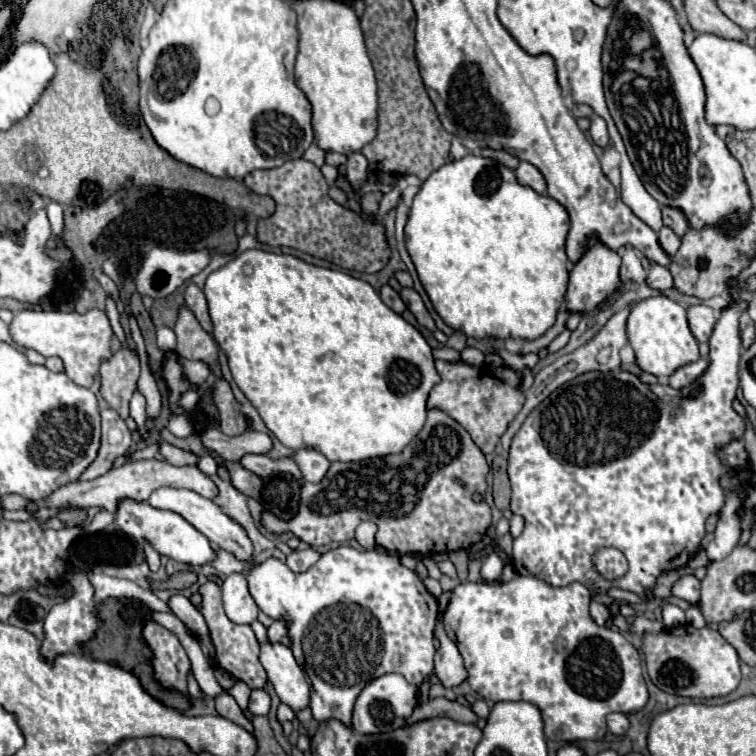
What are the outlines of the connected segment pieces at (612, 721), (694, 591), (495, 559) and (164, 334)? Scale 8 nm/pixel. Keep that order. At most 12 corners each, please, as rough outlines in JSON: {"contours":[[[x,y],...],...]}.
{"contours":[[[613,712],[607,716],[611,734],[621,736],[629,730],[629,718]],[[681,576],[671,594],[699,602],[699,580],[695,576]],[[495,552],[481,566],[481,578],[495,582],[501,578],[503,560]],[[167,327],[156,328],[157,346],[175,350],[175,332]]]}

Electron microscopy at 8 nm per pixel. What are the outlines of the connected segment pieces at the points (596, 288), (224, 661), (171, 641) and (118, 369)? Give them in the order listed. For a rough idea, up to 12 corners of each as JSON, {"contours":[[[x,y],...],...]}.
{"contours":[[[597,238],[573,266],[569,312],[591,312],[619,290],[619,254]],[[215,582],[201,586],[201,612],[219,666],[265,688],[259,642],[249,624],[223,612]],[[147,622],[155,678],[187,692],[189,658],[177,636]],[[127,348],[101,366],[101,394],[121,418],[137,388],[139,358]]]}

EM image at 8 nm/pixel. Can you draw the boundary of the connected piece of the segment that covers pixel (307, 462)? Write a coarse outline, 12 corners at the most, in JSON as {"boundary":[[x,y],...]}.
{"boundary":[[297,450],[303,478],[321,482],[331,462],[321,452]]}

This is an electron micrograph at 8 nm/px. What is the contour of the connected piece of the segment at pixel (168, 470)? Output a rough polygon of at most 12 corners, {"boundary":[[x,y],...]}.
{"boundary":[[135,460],[91,482],[69,482],[29,502],[35,520],[63,508],[105,508],[147,502],[159,486],[205,498],[217,486],[197,466]]}

